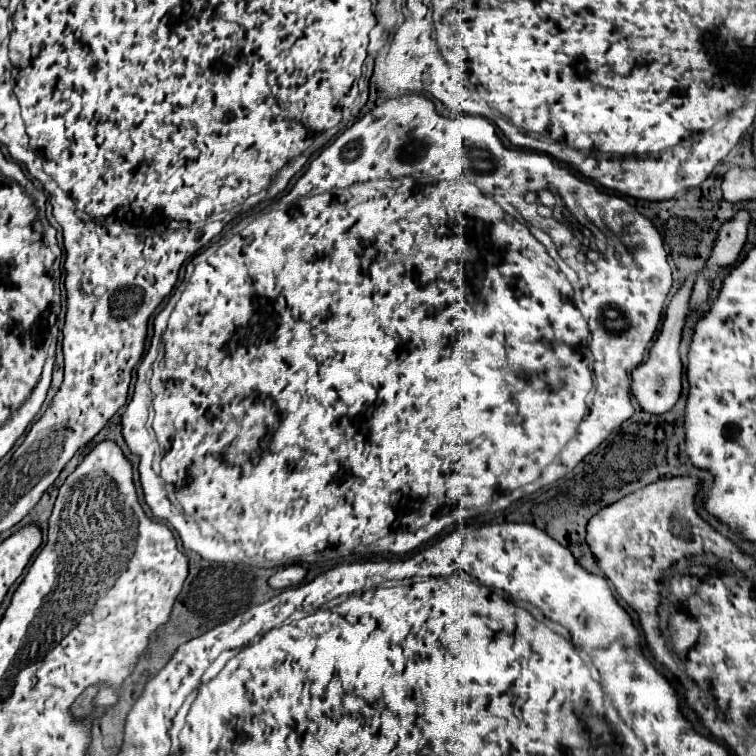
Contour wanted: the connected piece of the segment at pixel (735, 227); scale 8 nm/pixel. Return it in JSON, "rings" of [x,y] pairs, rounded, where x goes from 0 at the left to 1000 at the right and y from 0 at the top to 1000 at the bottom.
{"rings":[[[989,275],[976,278],[963,294],[955,296],[952,310],[950,310],[950,320],[942,331],[942,339],[939,339],[934,354],[929,360],[923,360],[913,407],[934,402],[937,399],[939,370],[947,368],[958,354],[966,354],[974,347],[974,341],[976,341],[976,336],[979,336],[979,331],[987,320],[989,296],[992,296],[992,278]]]}

